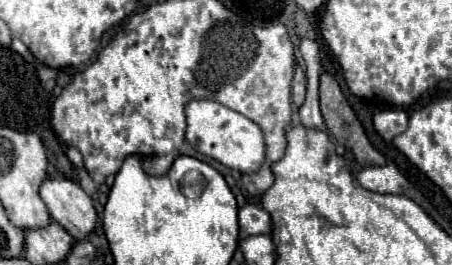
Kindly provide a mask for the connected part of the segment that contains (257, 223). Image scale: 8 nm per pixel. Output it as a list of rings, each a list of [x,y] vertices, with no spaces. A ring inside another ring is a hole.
[[[244,205],[238,211],[238,223],[240,223],[240,241],[250,235],[270,235],[272,231],[270,213],[258,205]]]

